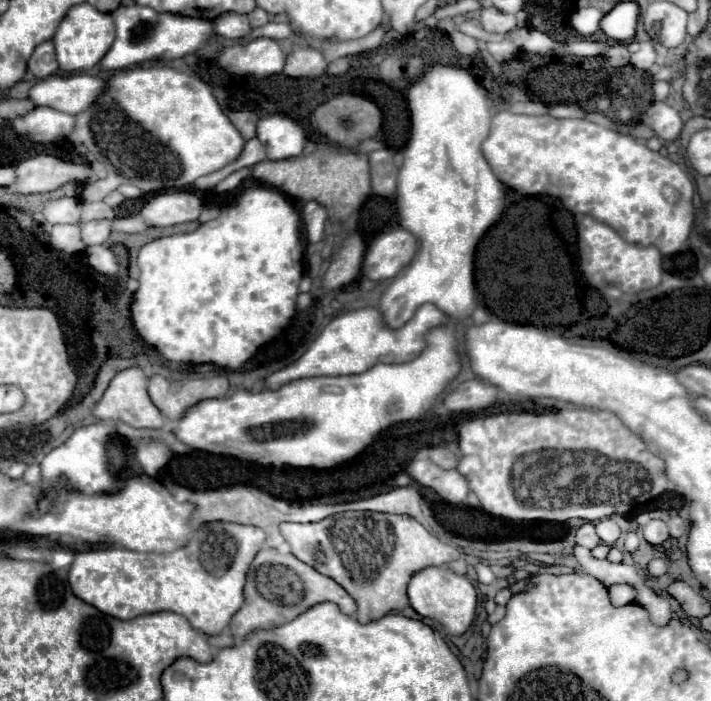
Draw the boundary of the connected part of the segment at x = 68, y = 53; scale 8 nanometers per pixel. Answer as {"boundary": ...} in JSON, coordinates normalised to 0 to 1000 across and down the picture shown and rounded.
{"boundary":[[[125,6],[103,9],[97,20],[86,29],[77,51],[66,60],[75,60],[75,71],[80,77],[83,100],[89,103],[122,103],[128,100],[153,71],[162,54],[162,37],[153,20],[134,14]]]}

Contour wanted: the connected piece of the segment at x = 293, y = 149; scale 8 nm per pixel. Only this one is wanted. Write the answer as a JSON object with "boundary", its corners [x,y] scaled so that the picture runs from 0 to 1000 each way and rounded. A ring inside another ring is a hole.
{"boundary":[[[376,165],[361,177],[361,197],[376,211],[378,228],[404,228],[426,220],[429,185],[404,165]]]}

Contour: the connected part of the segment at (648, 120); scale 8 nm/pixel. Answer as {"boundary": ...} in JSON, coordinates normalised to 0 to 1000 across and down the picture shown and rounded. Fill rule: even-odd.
{"boundary":[[[918,146],[907,157],[902,174],[913,180],[930,200],[938,200],[938,203],[952,200],[961,188],[961,171],[955,160],[935,146]]]}

